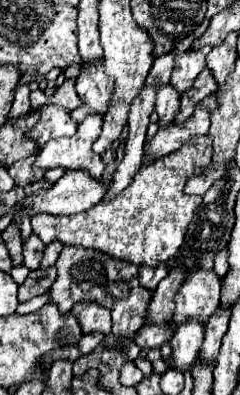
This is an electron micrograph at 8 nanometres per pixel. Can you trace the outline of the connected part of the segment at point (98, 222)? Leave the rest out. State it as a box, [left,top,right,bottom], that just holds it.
[32,137,212,267]

